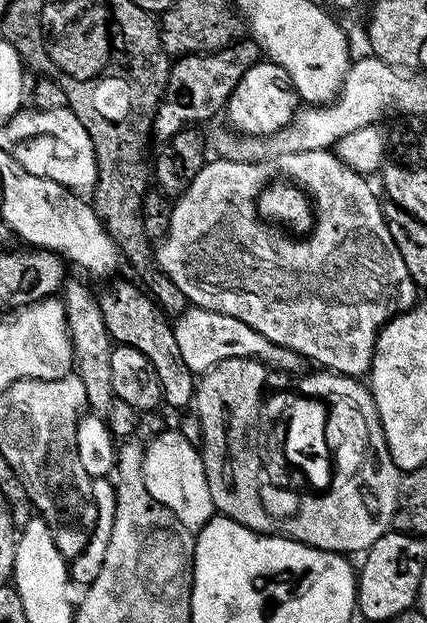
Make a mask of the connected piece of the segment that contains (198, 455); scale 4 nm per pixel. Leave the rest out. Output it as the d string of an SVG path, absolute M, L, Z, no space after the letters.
M167 428L154 435L144 449L143 469L145 484L149 494L167 509L187 528L197 530L215 514L214 500L205 478L202 453L179 432Z

